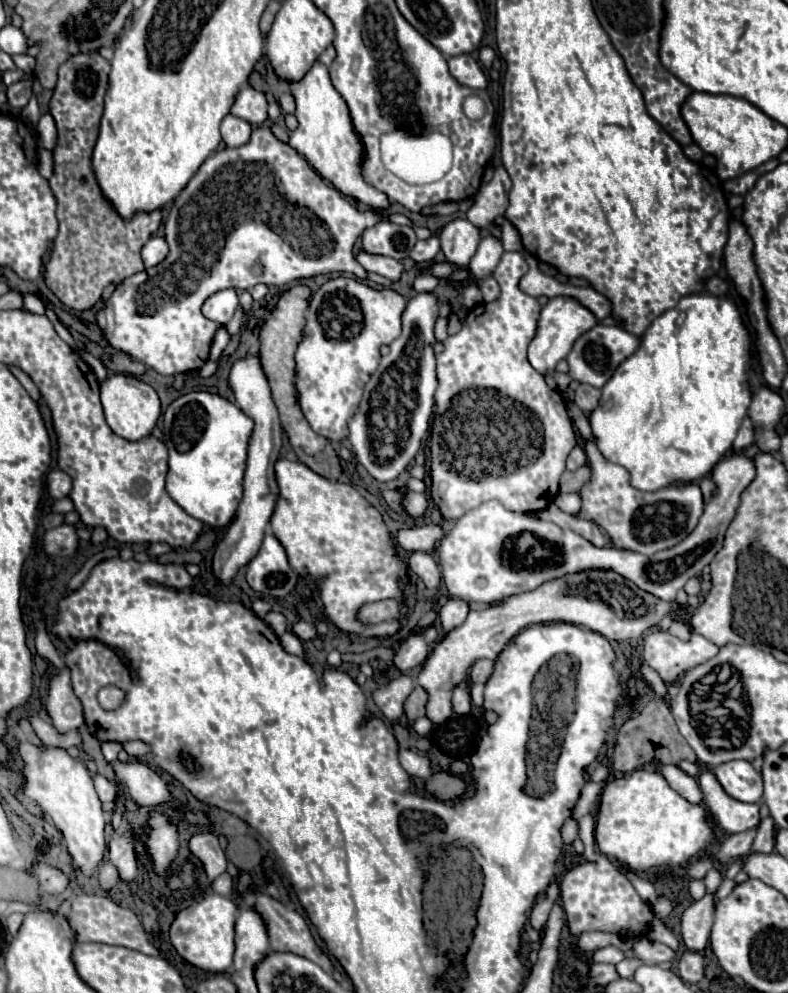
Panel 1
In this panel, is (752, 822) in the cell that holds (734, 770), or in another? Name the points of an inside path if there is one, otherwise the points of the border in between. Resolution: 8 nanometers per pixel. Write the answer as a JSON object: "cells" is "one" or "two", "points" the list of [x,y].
{"cells":"two","points":[[711,769],[713,775],[717,777],[717,781],[719,781],[729,797],[743,803],[760,804]]}

